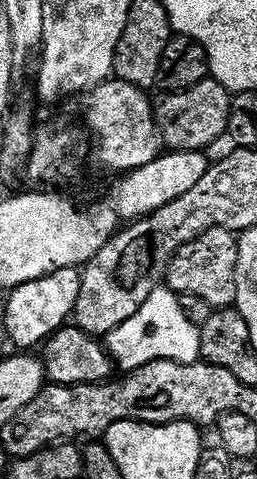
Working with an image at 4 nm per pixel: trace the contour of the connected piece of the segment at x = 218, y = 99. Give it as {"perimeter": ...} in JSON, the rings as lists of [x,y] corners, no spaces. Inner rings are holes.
{"perimeter":[[[206,79],[195,83],[182,93],[171,93],[162,105],[155,109],[155,120],[160,140],[166,150],[174,153],[199,153],[208,150],[208,145],[216,143],[229,132],[229,112],[233,97],[218,81]]]}

